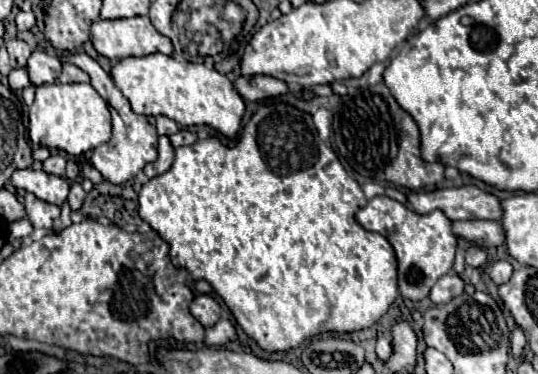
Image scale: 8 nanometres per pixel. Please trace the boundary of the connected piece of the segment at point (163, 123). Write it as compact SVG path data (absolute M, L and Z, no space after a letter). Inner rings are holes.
M156 116L156 132L170 136L170 134L178 132L178 124L166 116Z

